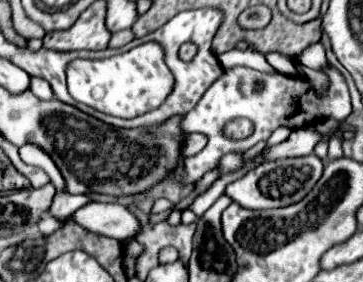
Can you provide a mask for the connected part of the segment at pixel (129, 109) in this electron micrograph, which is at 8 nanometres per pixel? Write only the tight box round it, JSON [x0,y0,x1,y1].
[66,42,174,118]

